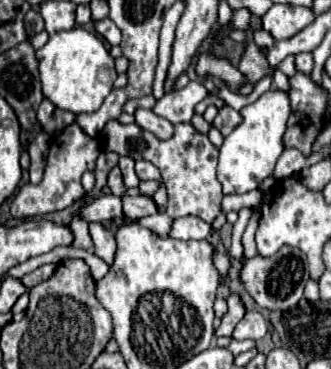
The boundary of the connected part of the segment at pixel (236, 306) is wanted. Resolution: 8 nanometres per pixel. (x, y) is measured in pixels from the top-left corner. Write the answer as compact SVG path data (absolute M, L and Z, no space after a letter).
M230 294L228 298L226 298L226 304L228 304L228 312L224 314L224 318L222 318L222 324L220 324L220 328L216 330L216 336L230 336L232 334L232 330L234 330L234 326L242 320L242 316L244 316L244 304L242 304L242 300L240 300L240 294Z

